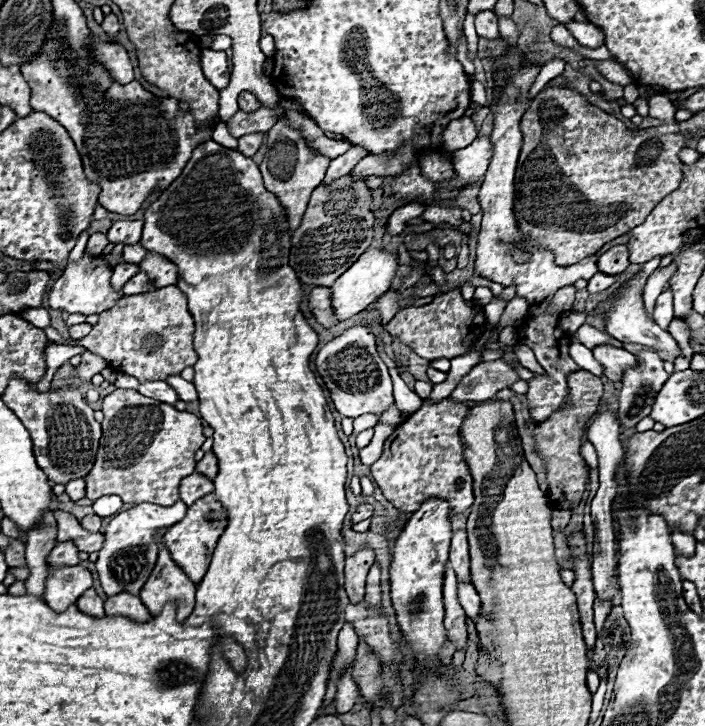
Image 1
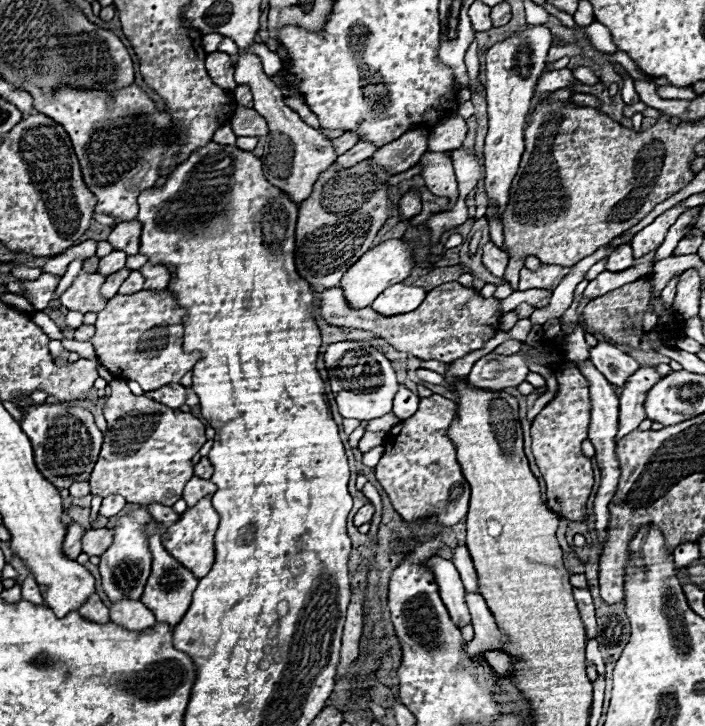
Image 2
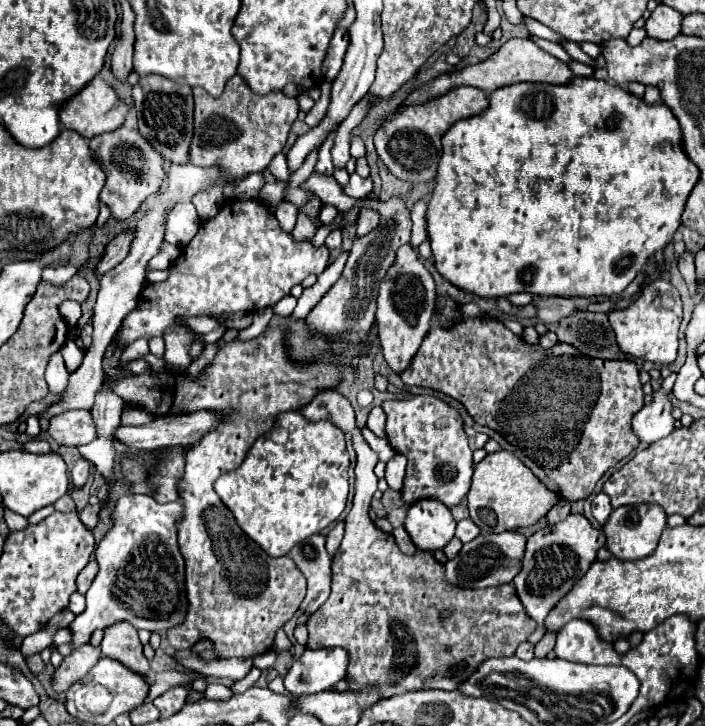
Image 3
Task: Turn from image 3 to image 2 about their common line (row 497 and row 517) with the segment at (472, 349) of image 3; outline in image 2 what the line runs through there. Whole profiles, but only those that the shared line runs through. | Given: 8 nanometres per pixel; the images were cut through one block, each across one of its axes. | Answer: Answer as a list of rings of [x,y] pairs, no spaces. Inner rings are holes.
[[[562,368],[556,372],[558,394],[542,408],[532,422],[532,452],[546,482],[548,508],[570,522],[586,522],[586,502],[594,486],[592,460],[582,454],[582,442],[588,438],[590,394],[588,380],[578,368]]]

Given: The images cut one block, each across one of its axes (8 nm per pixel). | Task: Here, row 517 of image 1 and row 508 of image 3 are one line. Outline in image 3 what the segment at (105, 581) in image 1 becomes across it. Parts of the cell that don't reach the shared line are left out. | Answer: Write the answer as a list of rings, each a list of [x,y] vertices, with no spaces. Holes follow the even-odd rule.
[[[130,494],[116,500],[112,510],[114,526],[96,546],[100,570],[86,592],[86,610],[70,624],[74,648],[86,644],[96,628],[108,628],[120,620],[148,630],[168,630],[184,622],[188,608],[186,568],[178,546],[182,510],[180,500],[158,504],[148,494]]]

